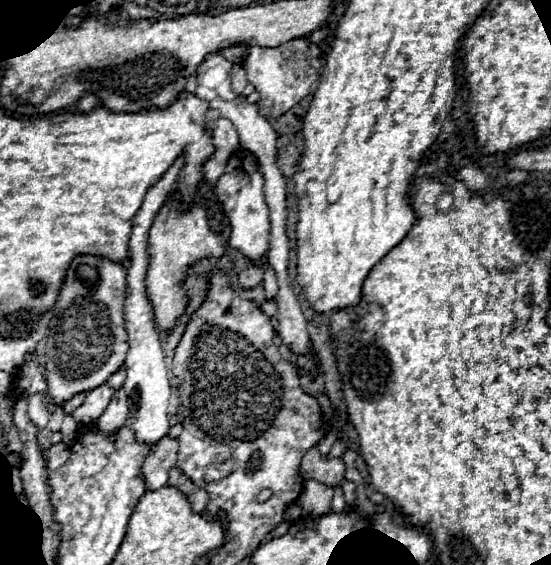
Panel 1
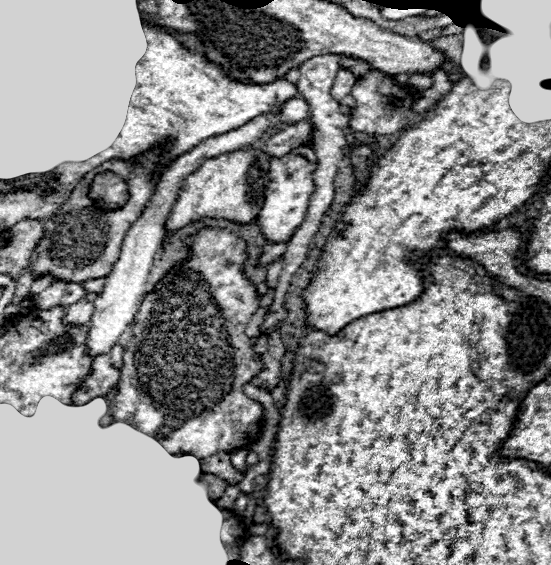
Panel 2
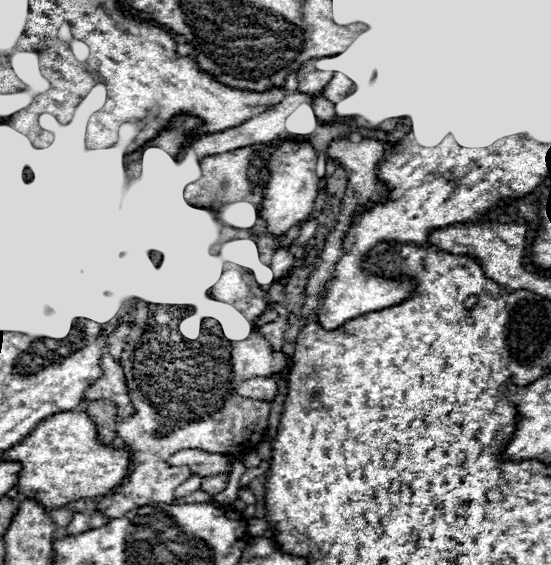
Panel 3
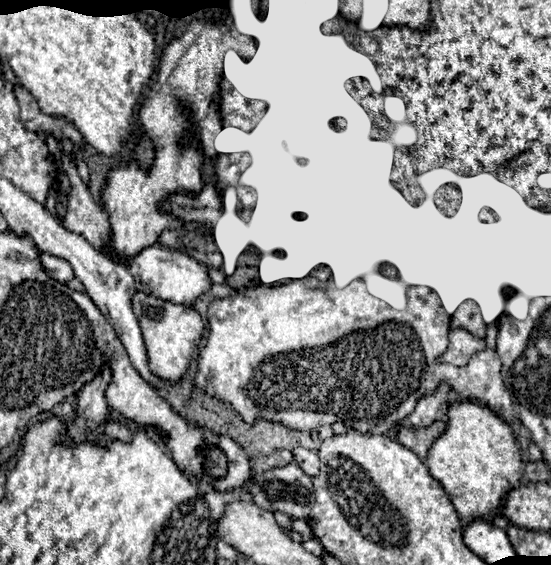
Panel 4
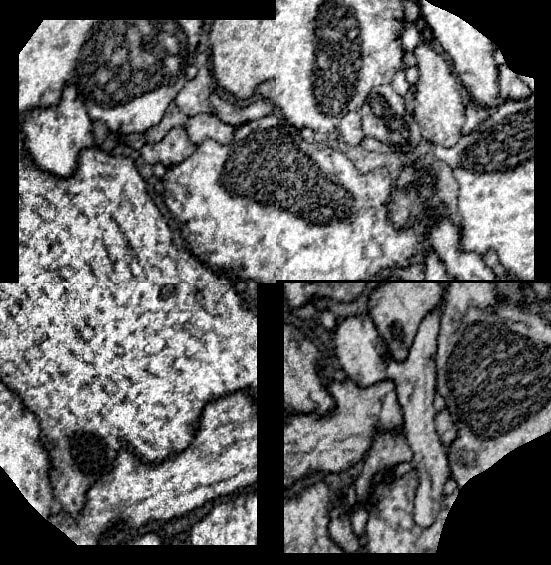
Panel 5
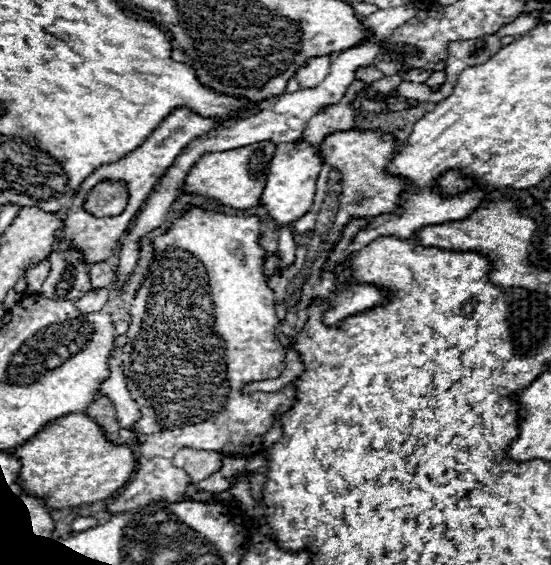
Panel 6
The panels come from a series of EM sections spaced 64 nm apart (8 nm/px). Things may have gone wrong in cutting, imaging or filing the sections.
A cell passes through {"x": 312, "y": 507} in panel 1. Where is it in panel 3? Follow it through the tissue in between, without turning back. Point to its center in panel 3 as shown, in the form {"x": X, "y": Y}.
{"x": 214, "y": 485}

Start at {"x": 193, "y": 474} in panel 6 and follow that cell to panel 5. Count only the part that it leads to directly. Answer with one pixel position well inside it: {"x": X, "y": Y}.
{"x": 199, "y": 128}

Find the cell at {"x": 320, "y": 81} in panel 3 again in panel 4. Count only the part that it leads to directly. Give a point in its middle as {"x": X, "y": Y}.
{"x": 56, "y": 267}

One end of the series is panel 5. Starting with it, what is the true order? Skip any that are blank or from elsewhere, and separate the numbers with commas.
5, 4, 6, 3, 2, 1

